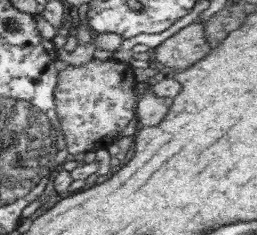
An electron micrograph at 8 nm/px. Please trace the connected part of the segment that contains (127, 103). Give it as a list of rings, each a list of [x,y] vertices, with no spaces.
[[[92,58],[80,67],[70,65],[59,71],[54,91],[57,115],[64,133],[66,149],[71,155],[105,149],[136,117],[138,105],[135,92],[133,63],[125,64],[114,58],[100,61]]]

